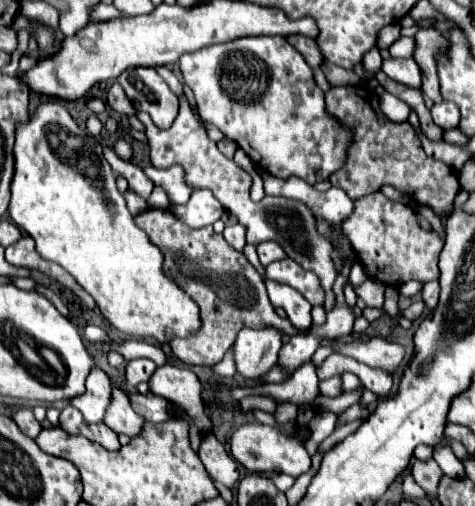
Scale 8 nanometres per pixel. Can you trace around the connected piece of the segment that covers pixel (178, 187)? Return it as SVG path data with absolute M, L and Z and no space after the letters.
M180 165L168 167L168 169L156 169L156 167L146 167L144 173L154 181L154 185L160 185L172 203L188 203L192 187L188 187L186 179L184 179L184 169Z

